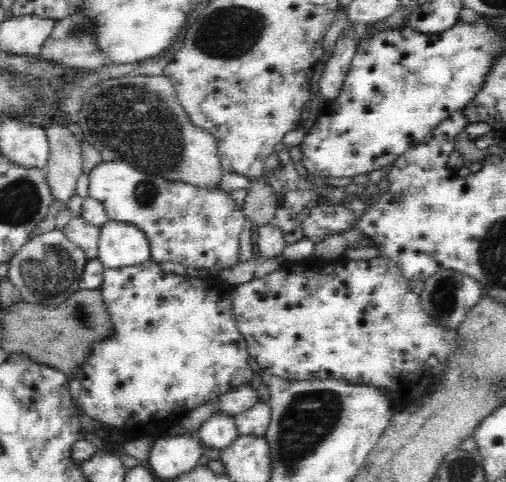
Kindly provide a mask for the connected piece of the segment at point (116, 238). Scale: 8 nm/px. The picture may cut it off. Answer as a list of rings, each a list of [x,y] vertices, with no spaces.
[[[108,221],[100,228],[97,259],[104,268],[138,266],[151,260],[149,242],[140,229],[120,221]]]

